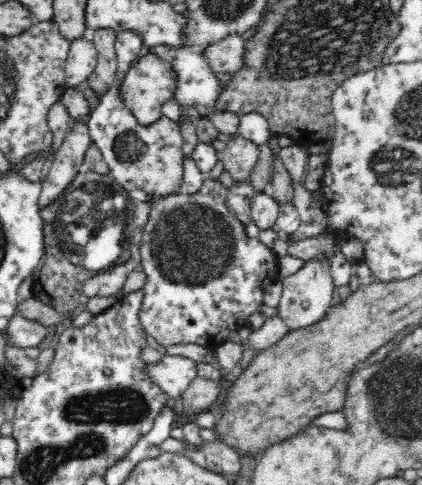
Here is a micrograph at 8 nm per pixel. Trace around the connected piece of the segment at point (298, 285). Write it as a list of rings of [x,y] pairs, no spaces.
[[[316,255],[314,259],[308,259],[295,274],[282,279],[277,315],[286,322],[290,330],[307,328],[325,318],[326,309],[332,305],[332,293],[335,287],[330,269],[328,258]]]

